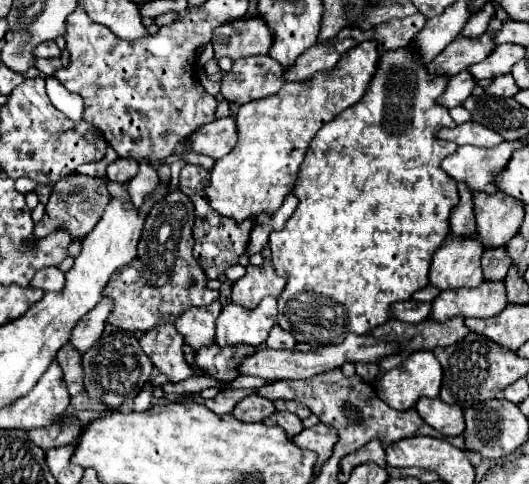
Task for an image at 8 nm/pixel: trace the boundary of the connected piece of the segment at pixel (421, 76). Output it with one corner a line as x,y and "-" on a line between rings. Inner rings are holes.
412,45
406,47
406,49
400,49
400,51
382,53
378,71
376,71
368,91
364,93
364,97
356,105
352,105
352,109
346,109
344,113
340,113
340,117
336,117
336,121
330,121
328,125
324,125
324,129
320,129
316,133
316,137
310,141
308,153
306,153
306,157
304,157
304,161
300,165
300,177
298,177
296,187
292,191
300,199
300,205
296,207
294,215
286,221
284,229
278,231
278,233
272,233
272,237
270,237
270,251
272,251
274,271
278,275
284,275
286,281
288,281
282,295
278,297
278,325
282,329
286,329
288,333
292,333
298,343
308,343
310,347
322,347
322,345
338,345
340,341
344,341
344,337
348,333
366,335
366,333
370,333
370,329
376,329
376,327
384,325
388,319
392,319
392,309
390,309
392,303
408,301
416,291
420,291
420,289
424,289
428,285
428,271
430,271
432,253
450,235
450,221
448,219
450,219
452,209
458,205
456,183
440,167
440,163
448,155
452,155
456,151
456,145
448,143
448,141
440,141
436,137
436,133
442,127
456,125
452,121
448,109
436,105
436,99
444,93
446,81
448,81
446,77
438,77
436,81
428,81
426,65
414,53

